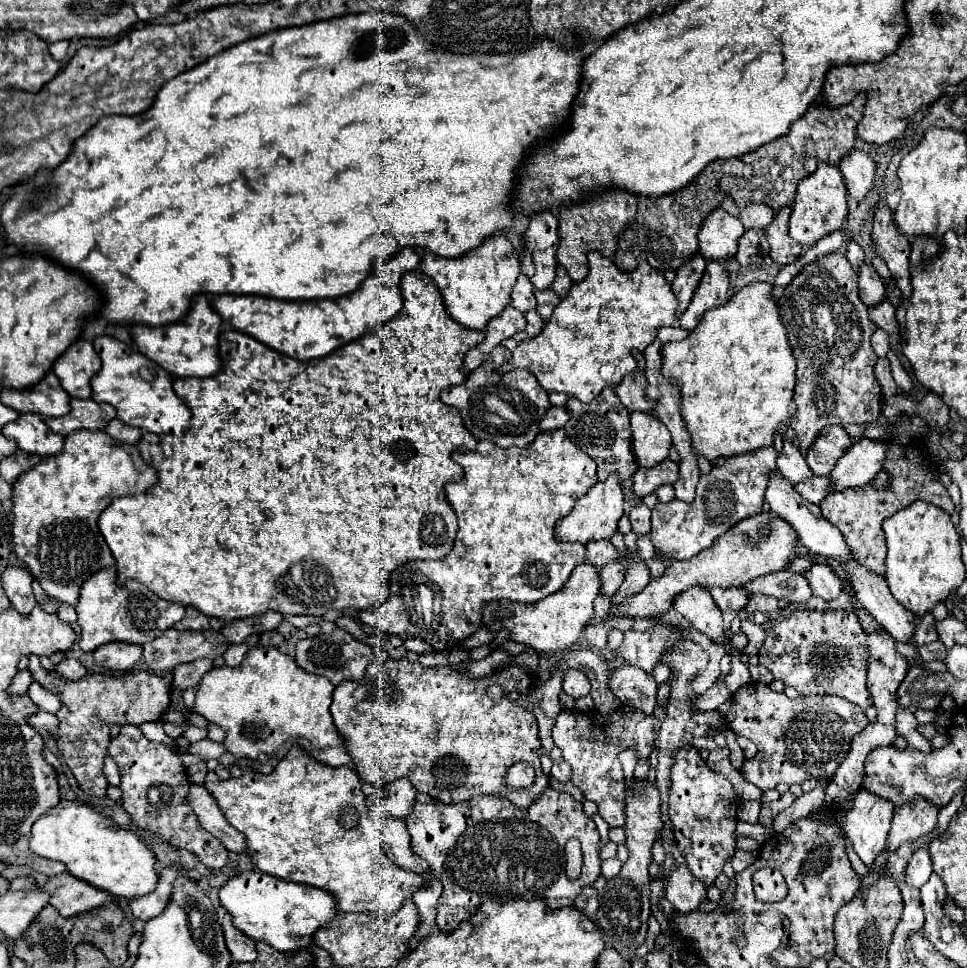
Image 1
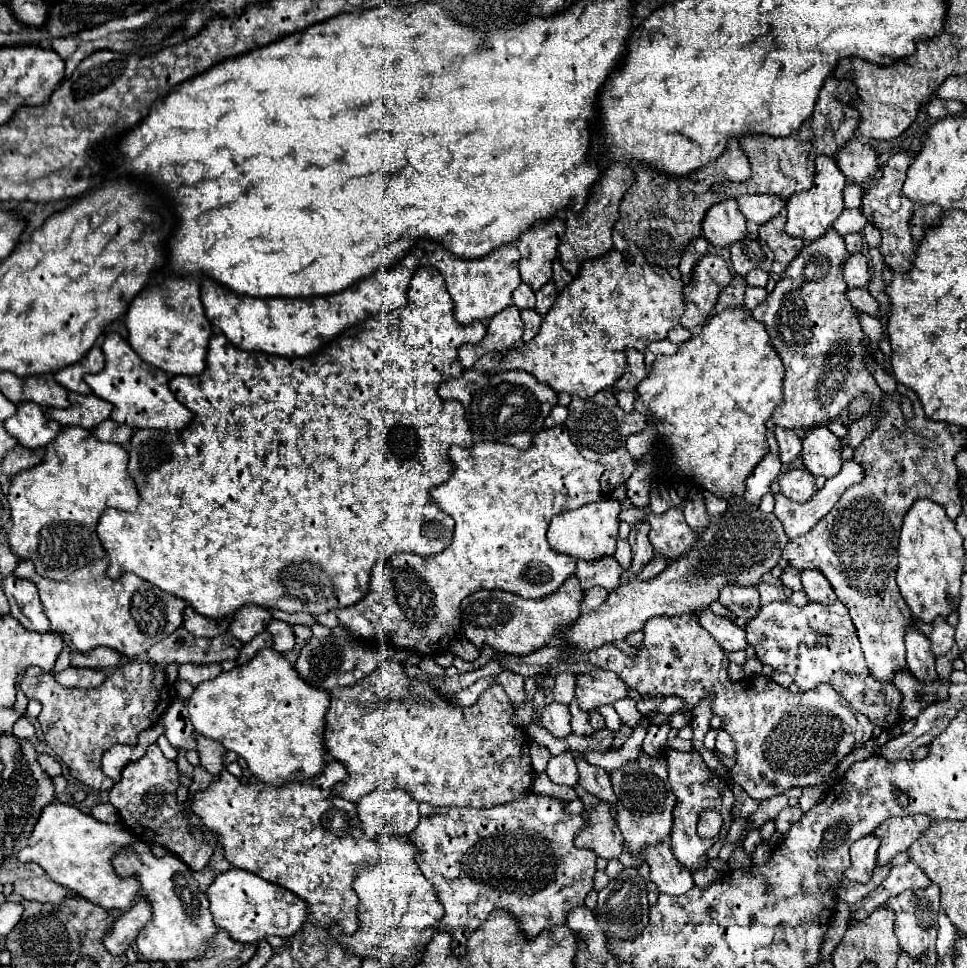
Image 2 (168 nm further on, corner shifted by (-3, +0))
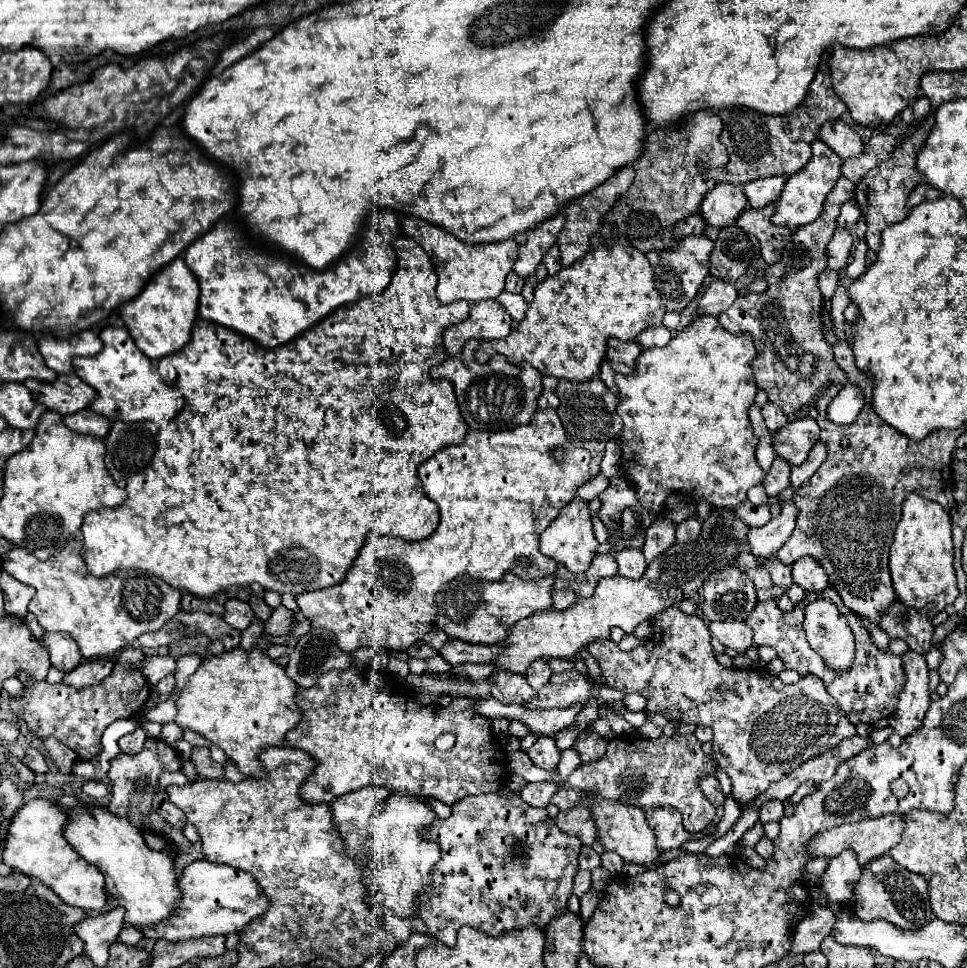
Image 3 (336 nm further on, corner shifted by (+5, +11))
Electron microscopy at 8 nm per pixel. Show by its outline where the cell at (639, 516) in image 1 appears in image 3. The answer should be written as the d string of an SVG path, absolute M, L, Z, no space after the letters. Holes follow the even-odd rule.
M624 549L624 551L616 553L614 559L618 561L620 575L624 575L628 579L640 579L644 575L646 559L644 559L642 551L638 551L638 549Z

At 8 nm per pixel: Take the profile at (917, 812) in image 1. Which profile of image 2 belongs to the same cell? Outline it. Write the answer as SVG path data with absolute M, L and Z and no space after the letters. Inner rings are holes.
M916 814L916 816L892 816L884 824L880 824L874 832L882 840L878 848L878 866L888 864L898 852L908 850L920 834L932 824L930 816Z

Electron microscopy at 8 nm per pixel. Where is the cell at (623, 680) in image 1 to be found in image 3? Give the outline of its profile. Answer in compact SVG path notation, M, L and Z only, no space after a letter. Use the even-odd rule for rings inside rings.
M576 669L572 671L562 671L562 673L554 673L548 681L548 685L544 685L544 689L536 691L536 695L524 703L524 707L528 709L564 709L570 707L572 703L578 701L586 701L590 697L590 679L580 675Z

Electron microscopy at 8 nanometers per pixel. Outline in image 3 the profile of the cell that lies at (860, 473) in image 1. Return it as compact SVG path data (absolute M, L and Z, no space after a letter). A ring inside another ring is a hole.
M786 503L778 517L770 519L762 527L754 527L748 531L746 541L750 545L750 553L758 561L766 561L774 557L792 535L794 525L796 525L796 507L794 503Z

